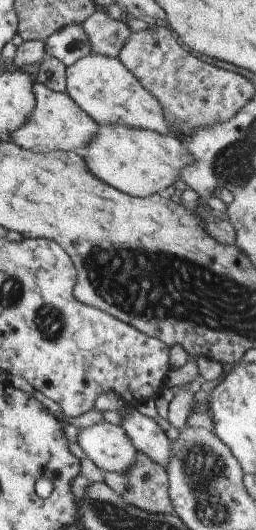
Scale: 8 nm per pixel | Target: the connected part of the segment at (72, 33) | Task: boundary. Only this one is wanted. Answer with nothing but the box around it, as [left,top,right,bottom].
[44,24,92,66]

